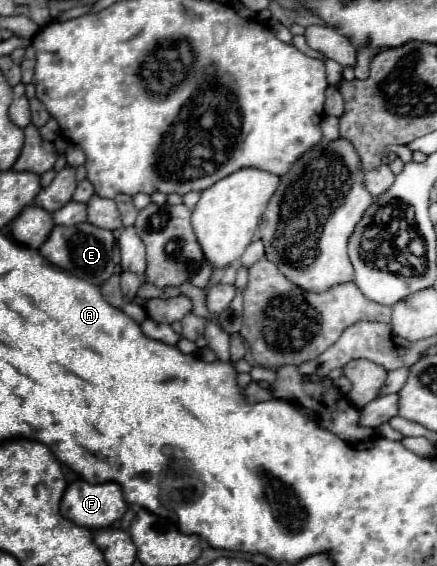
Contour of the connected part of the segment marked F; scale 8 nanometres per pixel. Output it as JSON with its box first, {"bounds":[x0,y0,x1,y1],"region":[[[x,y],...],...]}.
{"bounds":[60,480,126,530],"region":[[[76,480],[66,488],[60,510],[64,518],[78,526],[102,530],[124,516],[126,500],[116,482],[88,484],[86,480]]]}

